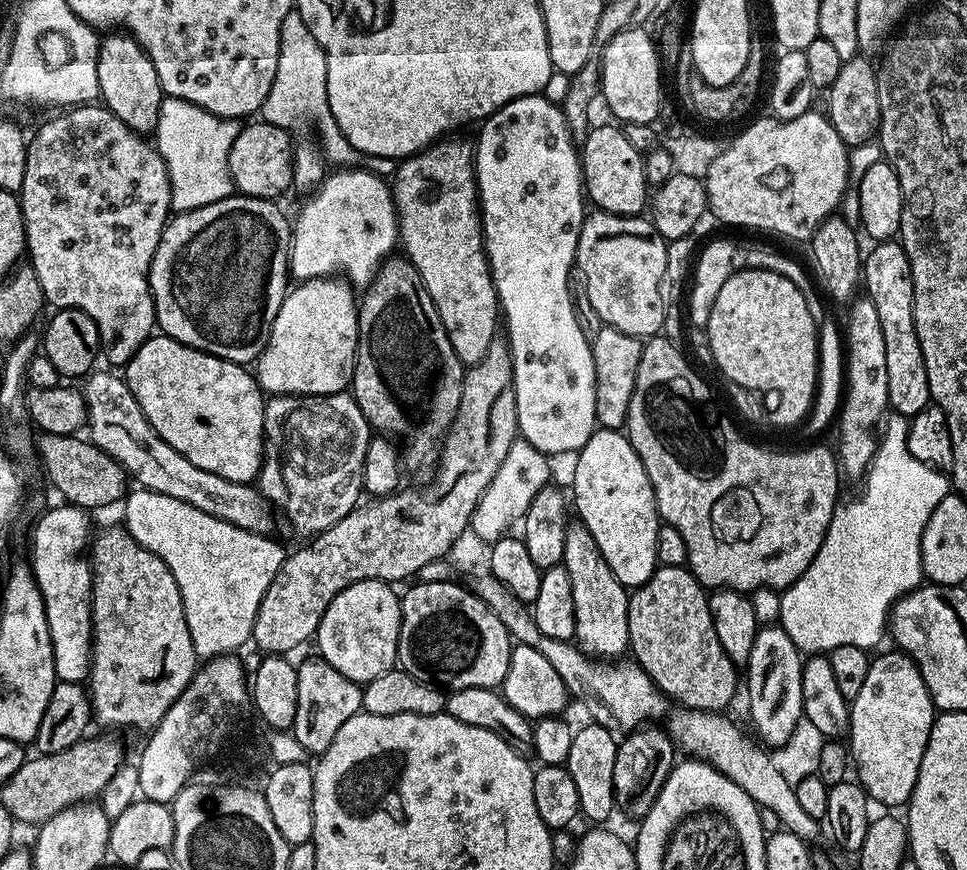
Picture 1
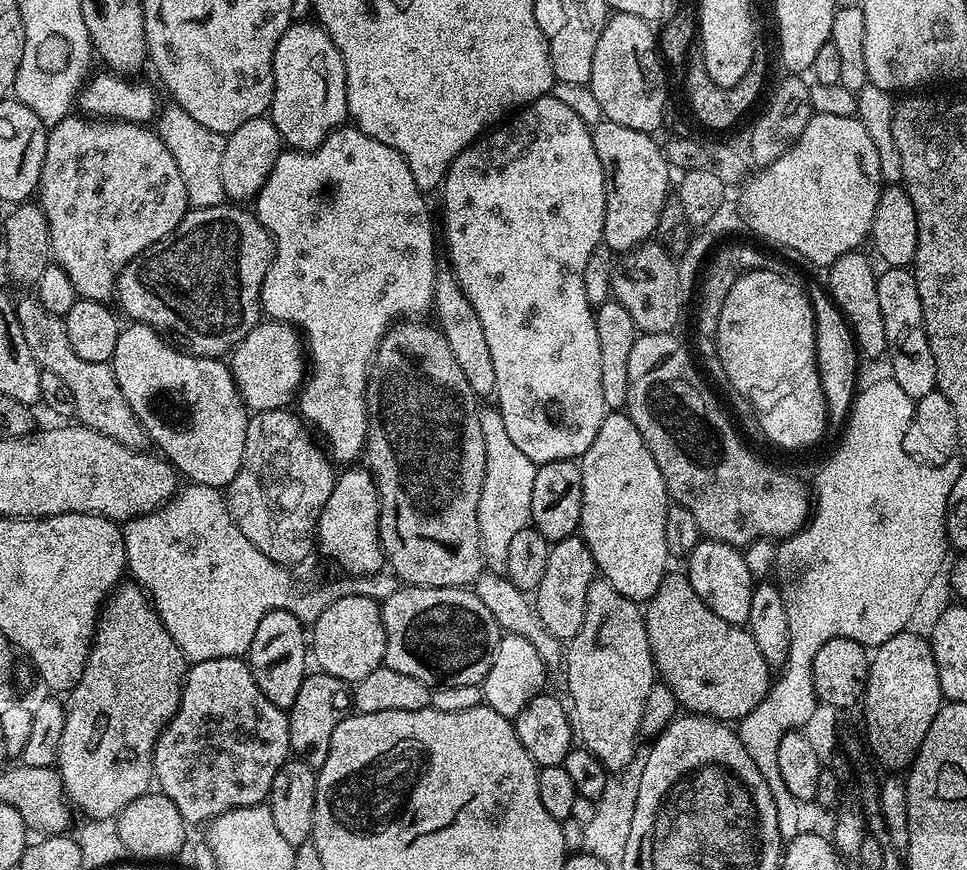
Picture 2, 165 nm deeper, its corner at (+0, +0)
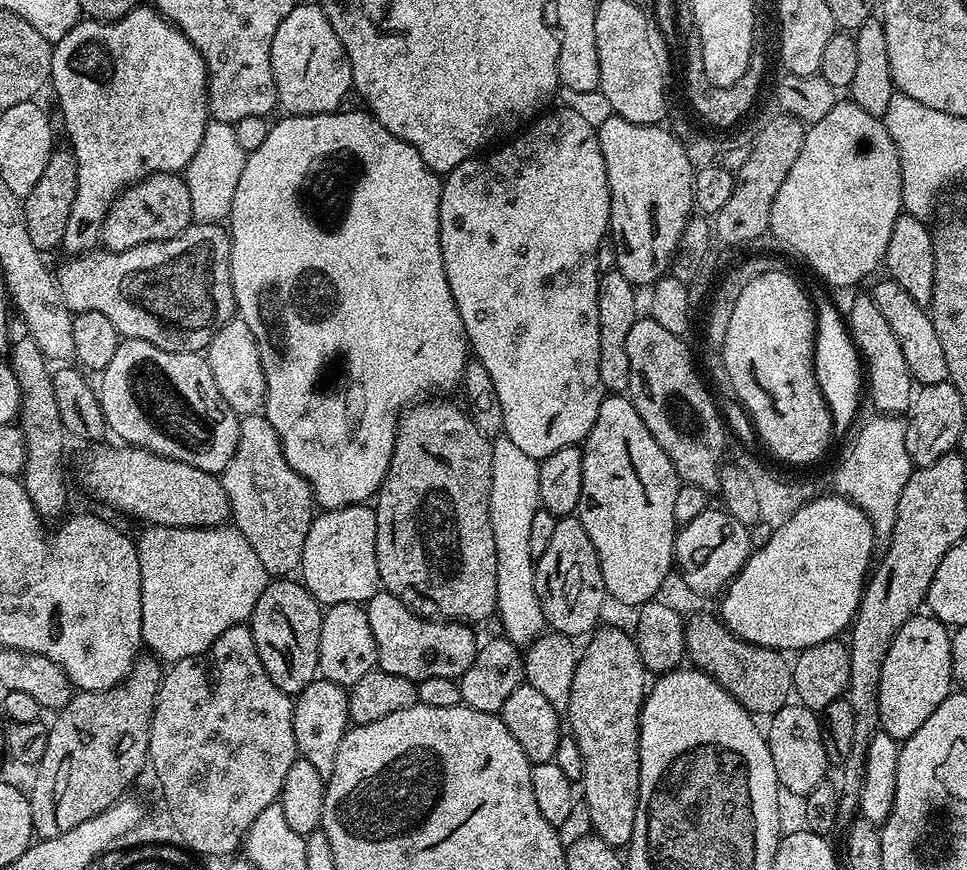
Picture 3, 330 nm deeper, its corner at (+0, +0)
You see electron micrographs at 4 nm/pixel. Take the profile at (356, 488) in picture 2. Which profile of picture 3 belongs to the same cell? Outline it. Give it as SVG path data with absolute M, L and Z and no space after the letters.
M367 503L351 504L313 515L306 542L302 546L298 576L321 606L367 605L369 598L382 588L376 557L375 507Z

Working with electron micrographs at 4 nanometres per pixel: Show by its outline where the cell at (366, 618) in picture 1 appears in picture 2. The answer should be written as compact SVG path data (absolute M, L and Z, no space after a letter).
M368 597L338 598L310 628L310 652L317 669L345 682L355 682L382 667L386 634L380 604Z

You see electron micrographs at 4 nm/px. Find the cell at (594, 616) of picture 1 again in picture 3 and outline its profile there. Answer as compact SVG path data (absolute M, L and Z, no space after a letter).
M604 626L593 631L588 642L576 662L570 685L566 724L567 727L568 724L572 727L569 728L570 735L578 742L578 750L582 750L582 800L590 810L592 832L610 848L624 850L634 834L634 818L640 797L640 711L646 695L646 671L639 660L636 642L627 631Z

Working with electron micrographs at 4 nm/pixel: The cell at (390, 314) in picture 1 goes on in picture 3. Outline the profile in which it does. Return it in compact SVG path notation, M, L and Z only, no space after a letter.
M428 398L417 402L400 417L400 425L396 427L394 454L390 458L390 466L386 470L386 478L380 484L380 491L374 497L376 509L376 557L378 558L378 574L383 591L392 592L408 605L417 616L455 620L457 622L473 622L484 620L496 612L498 598L498 554L494 546L494 530L490 522L490 482L492 481L492 440L484 435L478 426L474 426L472 417L463 407L451 404L448 398Z

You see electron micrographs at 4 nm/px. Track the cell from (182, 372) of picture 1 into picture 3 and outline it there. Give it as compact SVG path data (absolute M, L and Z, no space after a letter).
M124 338L118 350L114 350L114 358L110 358L110 366L104 368L99 380L98 395L104 423L111 435L113 432L120 439L117 441L217 474L223 473L230 458L234 458L240 437L241 417L230 410L226 398L218 394L218 382L214 382L214 374L210 374L210 366L201 353L171 352L150 342Z

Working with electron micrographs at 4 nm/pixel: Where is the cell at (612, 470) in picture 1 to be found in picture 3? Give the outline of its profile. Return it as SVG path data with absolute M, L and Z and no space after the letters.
M624 394L605 395L602 406L598 406L598 418L594 418L594 426L590 430L588 439L582 445L582 490L580 491L580 506L578 515L582 526L586 526L586 534L590 534L590 542L594 542L594 550L598 554L598 562L602 566L602 582L604 583L605 593L609 597L641 606L649 600L657 599L658 591L664 584L664 579L668 576L668 571L674 568L674 553L676 551L676 534L678 525L674 518L674 501L677 499L678 490L681 486L681 479L677 476L670 458L666 458L666 450L654 442L654 434L646 430L646 422L638 418L638 410L634 410L632 401Z

